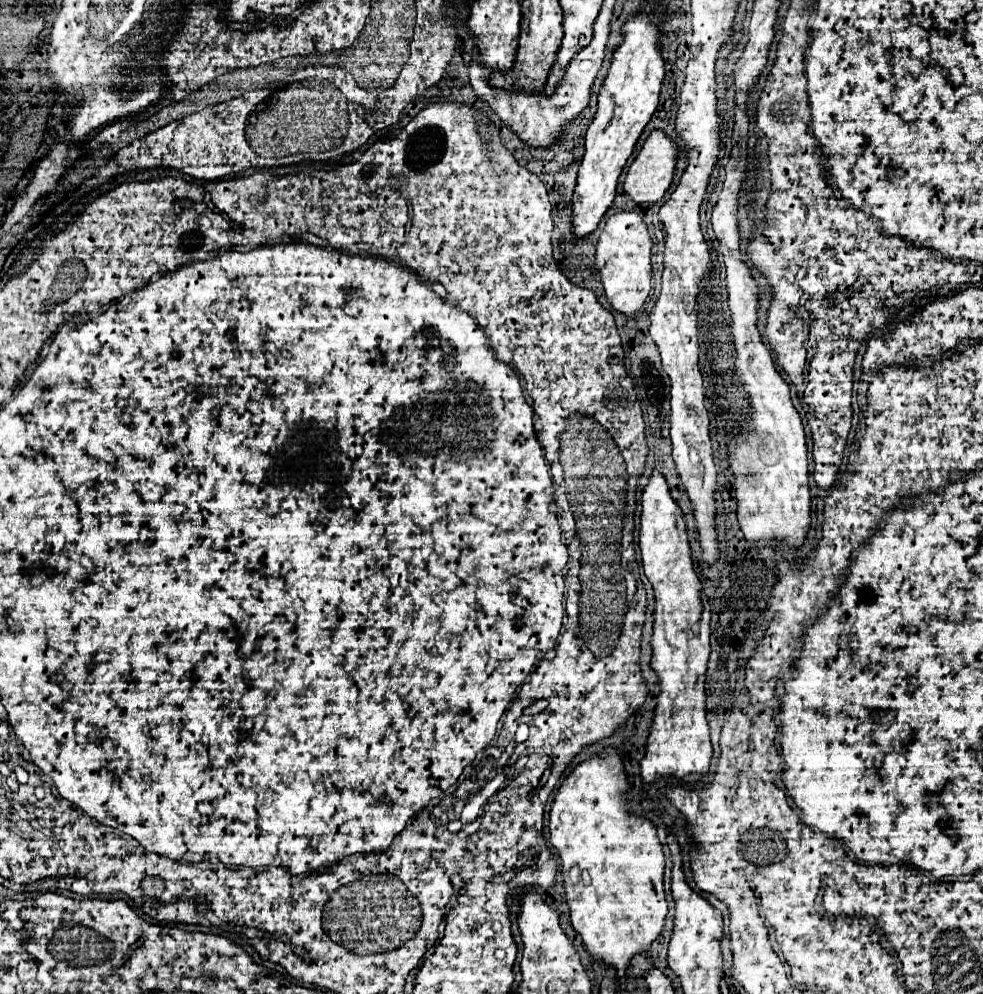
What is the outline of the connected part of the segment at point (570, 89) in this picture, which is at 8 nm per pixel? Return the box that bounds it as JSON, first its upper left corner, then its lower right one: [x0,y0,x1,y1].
[470,22,610,146]

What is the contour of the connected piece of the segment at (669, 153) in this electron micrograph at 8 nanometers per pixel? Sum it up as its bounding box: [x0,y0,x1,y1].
[624,130,676,204]

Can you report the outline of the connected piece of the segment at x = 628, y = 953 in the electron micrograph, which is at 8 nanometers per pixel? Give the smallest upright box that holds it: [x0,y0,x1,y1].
[550,746,668,978]

